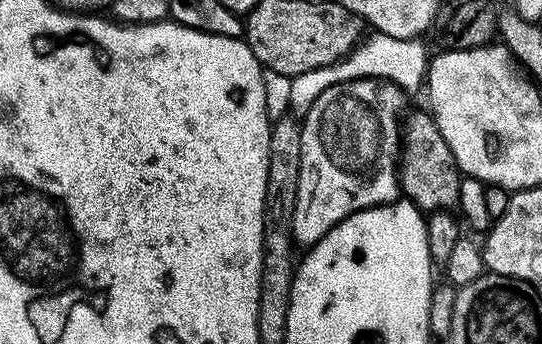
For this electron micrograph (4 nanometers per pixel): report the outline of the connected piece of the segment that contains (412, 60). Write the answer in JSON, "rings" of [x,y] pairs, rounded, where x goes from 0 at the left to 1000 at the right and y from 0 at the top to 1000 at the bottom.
{"rings":[[[686,99],[666,113],[657,142],[633,174],[609,192],[594,192],[579,203],[565,203],[565,215],[537,224],[531,256],[531,302],[541,328],[559,331],[572,320],[590,273],[618,244],[637,244],[640,233],[697,233],[731,247],[747,270],[758,273],[768,253],[780,247],[790,206],[793,151],[782,142],[782,116],[736,116],[718,105]]]}

